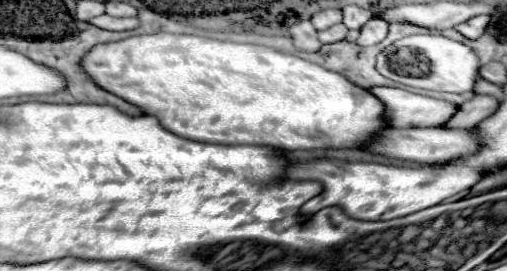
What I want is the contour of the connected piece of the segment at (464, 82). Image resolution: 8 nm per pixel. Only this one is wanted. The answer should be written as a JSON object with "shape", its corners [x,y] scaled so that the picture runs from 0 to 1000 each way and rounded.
{"shape":[[[824,125],[793,140],[742,207],[742,258],[753,280],[809,325],[852,339],[931,339],[943,251],[943,207],[923,170],[864,125]]]}

